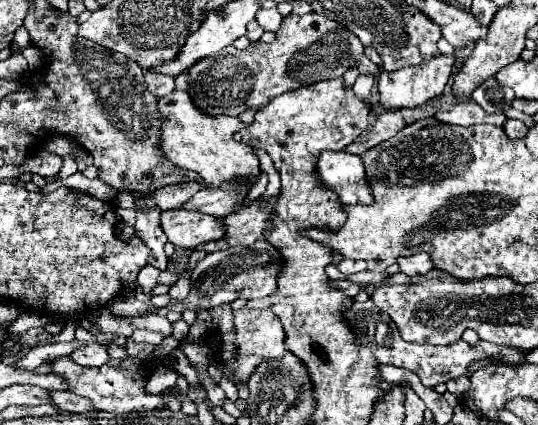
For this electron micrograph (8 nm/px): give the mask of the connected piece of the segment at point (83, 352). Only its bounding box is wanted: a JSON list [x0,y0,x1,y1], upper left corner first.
[69,343,109,367]

